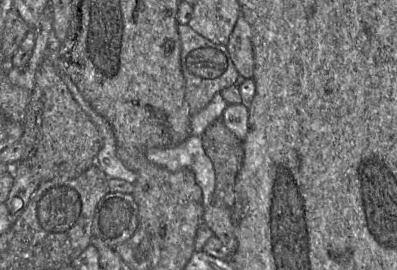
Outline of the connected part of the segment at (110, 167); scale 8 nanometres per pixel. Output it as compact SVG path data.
M94 123L102 138L104 139L103 146L96 157L97 165L104 171L107 177L123 179L130 183L135 183L136 174L128 169L117 155L117 145L114 132L109 123L102 124Z

